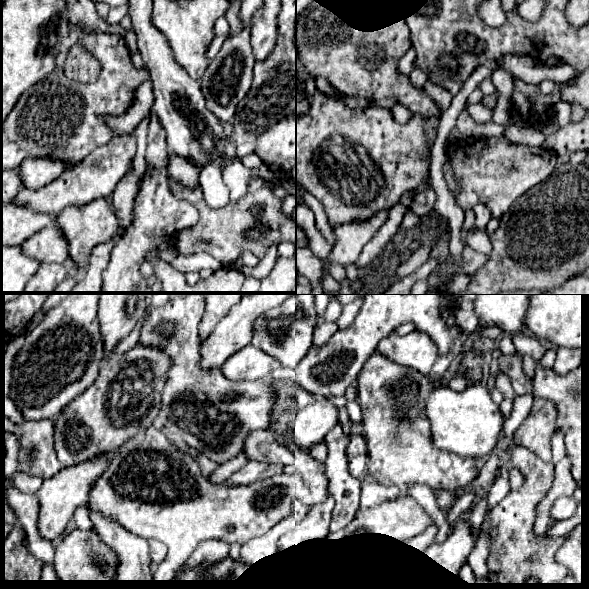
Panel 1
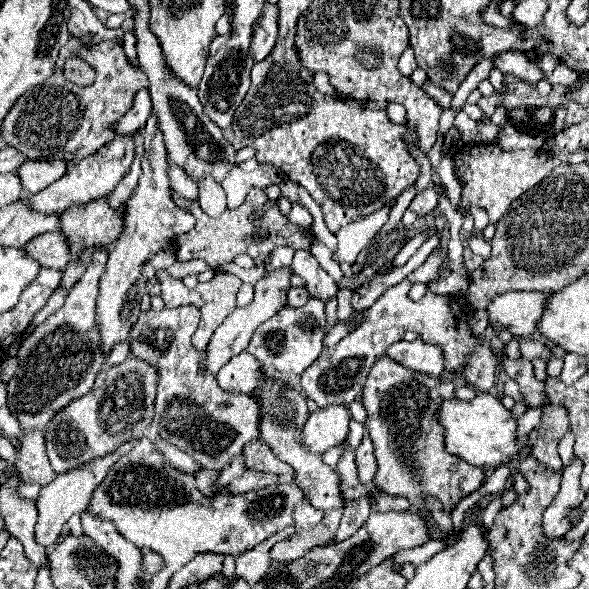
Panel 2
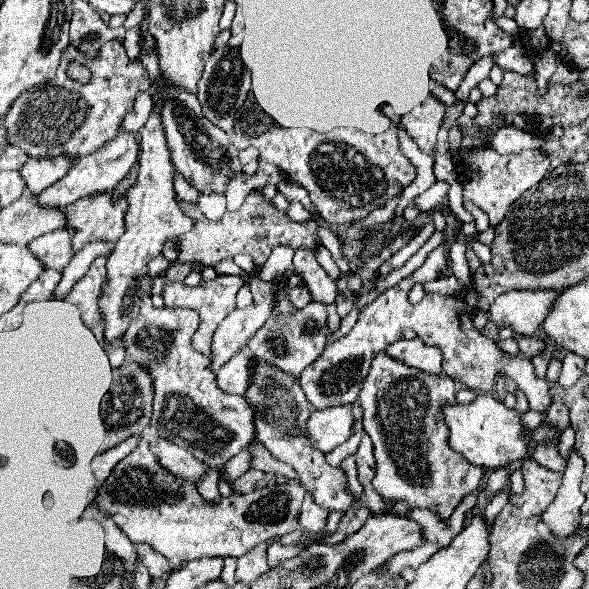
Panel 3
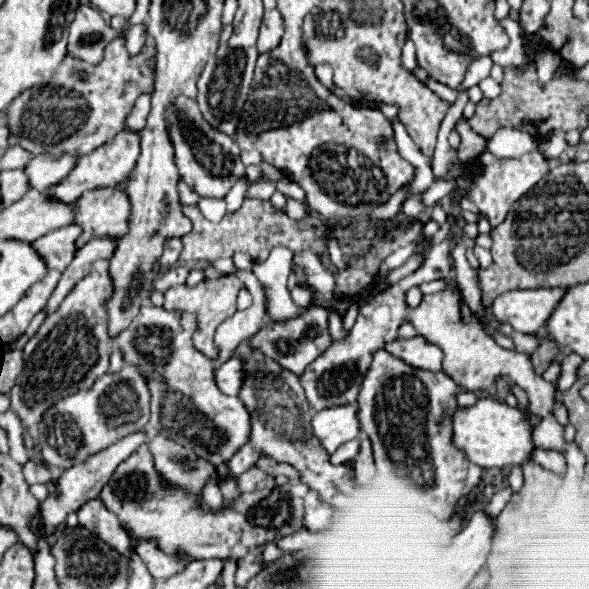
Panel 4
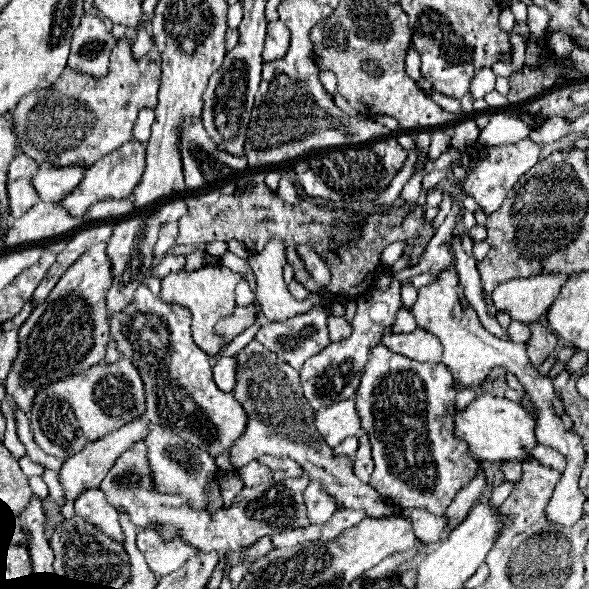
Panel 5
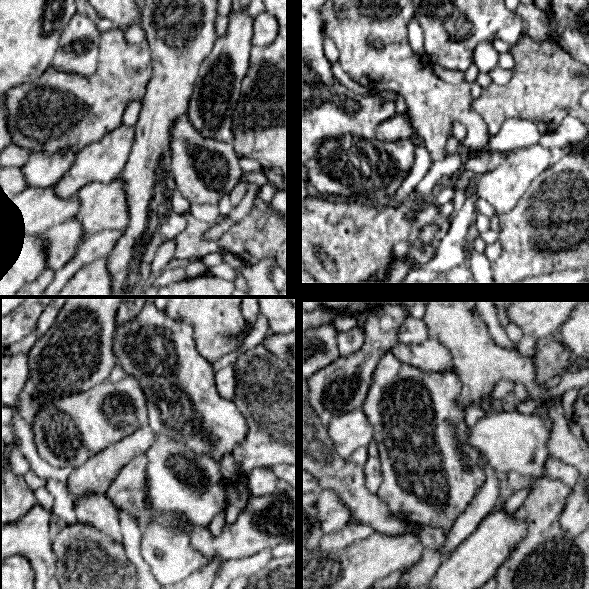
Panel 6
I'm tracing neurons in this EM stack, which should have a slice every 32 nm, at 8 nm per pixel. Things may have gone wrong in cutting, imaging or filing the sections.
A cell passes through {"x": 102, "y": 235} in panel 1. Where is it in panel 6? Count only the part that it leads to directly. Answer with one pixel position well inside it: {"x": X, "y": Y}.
{"x": 104, "y": 207}

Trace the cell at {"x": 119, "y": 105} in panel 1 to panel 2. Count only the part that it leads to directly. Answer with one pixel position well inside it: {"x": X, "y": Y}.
{"x": 58, "y": 119}

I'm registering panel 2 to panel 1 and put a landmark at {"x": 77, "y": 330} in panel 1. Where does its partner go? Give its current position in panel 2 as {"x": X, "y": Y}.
{"x": 72, "y": 339}

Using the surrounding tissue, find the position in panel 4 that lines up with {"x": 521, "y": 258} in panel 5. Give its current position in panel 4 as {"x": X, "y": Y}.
{"x": 525, "y": 270}

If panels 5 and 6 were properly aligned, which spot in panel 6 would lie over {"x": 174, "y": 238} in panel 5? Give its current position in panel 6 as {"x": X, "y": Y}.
{"x": 171, "y": 254}

